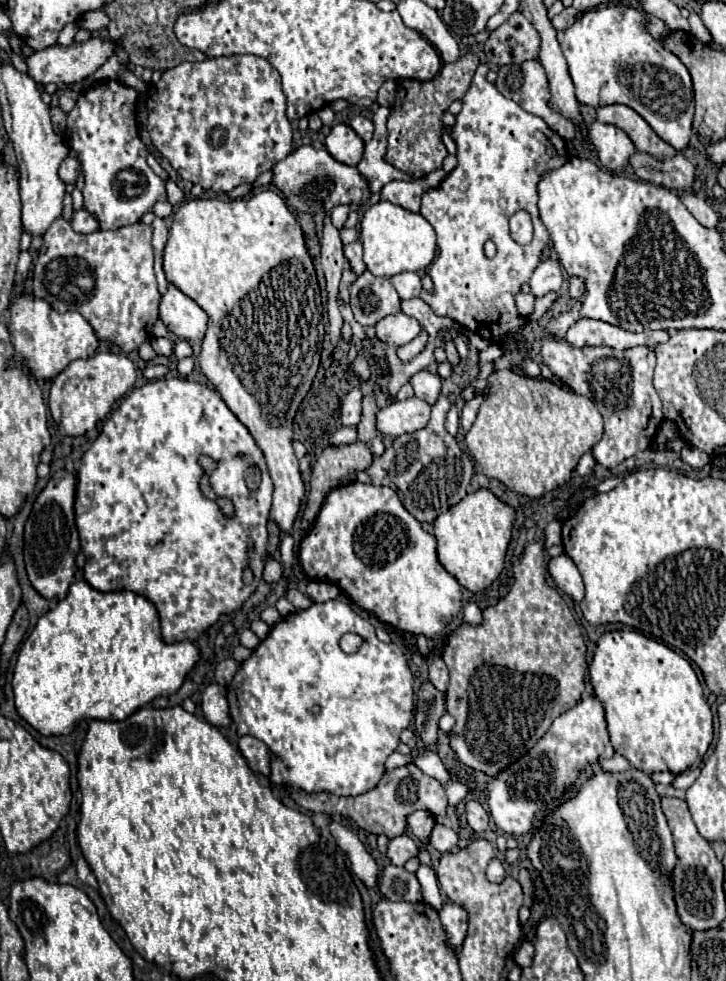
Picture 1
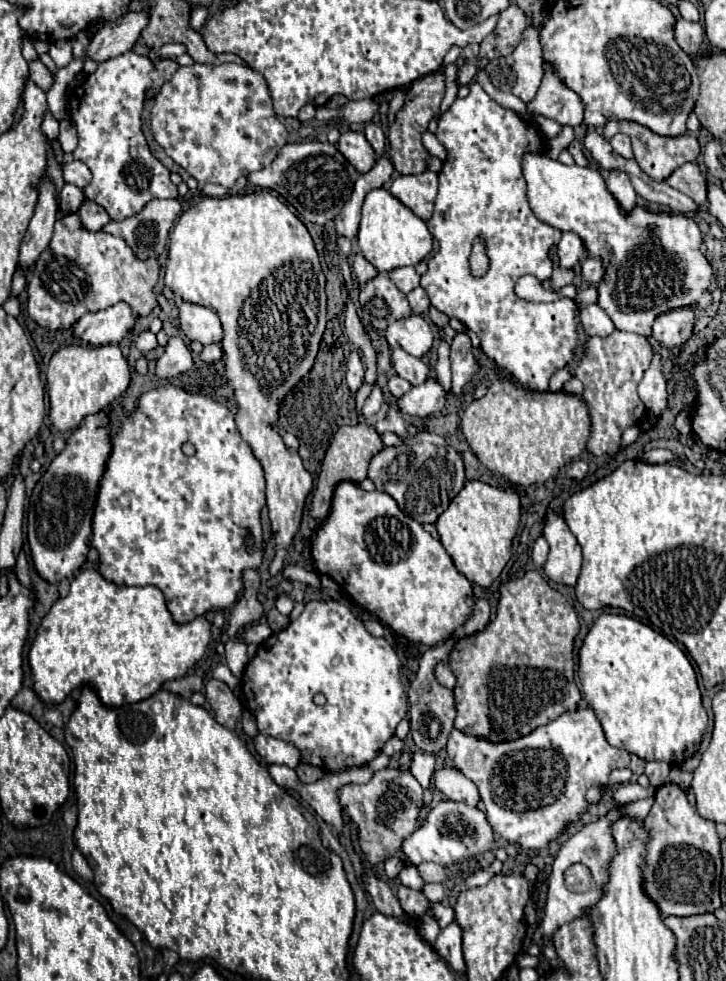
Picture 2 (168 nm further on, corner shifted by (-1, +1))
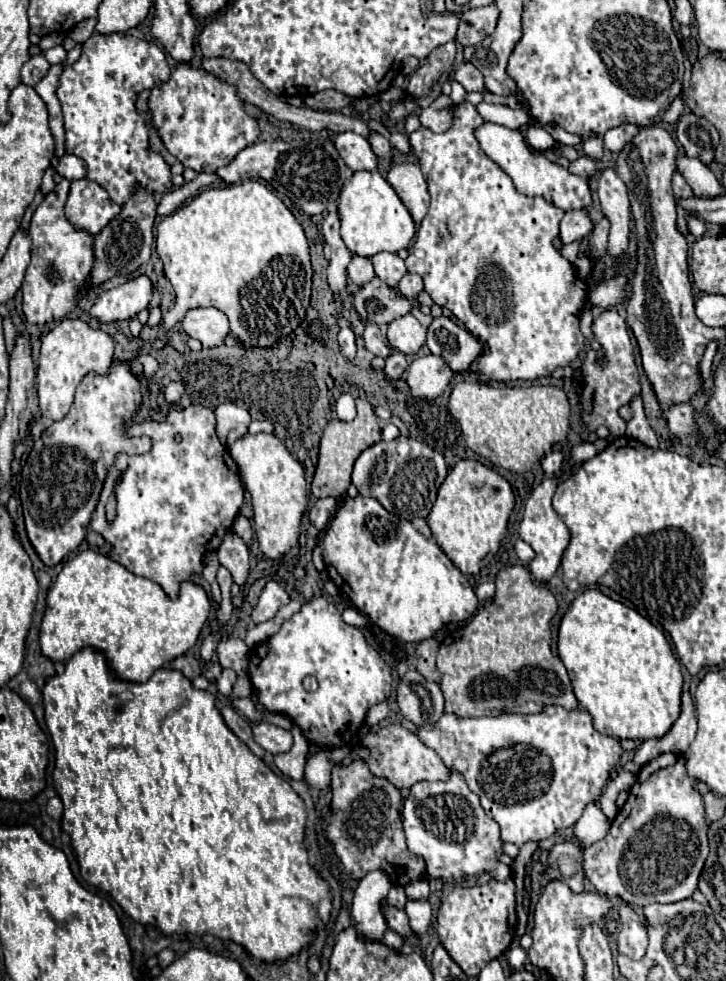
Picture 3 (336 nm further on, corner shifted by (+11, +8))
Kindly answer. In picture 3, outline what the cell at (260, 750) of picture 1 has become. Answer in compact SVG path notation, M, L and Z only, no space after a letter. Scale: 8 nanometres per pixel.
M259 722L259 724L253 724L253 738L255 742L271 752L273 756L275 754L283 754L283 752L289 752L291 746L293 746L293 736L291 732L287 730L281 730L273 724L267 724L267 722Z

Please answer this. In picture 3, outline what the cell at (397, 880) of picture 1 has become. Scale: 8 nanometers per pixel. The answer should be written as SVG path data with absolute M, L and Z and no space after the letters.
M391 886L389 894L387 894L387 902L391 906L395 906L395 908L403 908L405 906L405 900L407 900L407 896L405 896L403 888L401 886Z

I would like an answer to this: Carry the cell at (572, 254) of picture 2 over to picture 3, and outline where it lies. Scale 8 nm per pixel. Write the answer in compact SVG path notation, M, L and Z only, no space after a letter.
M587 210L565 212L565 216L559 224L559 238L561 238L563 244L571 244L575 240L581 240L581 238L589 236L593 227Z

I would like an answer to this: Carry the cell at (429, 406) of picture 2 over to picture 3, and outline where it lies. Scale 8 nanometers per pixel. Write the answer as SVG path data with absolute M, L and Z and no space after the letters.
M433 354L421 356L413 360L413 364L409 366L409 376L407 376L409 396L433 400L443 394L451 378L453 378L453 372L447 368L441 356L433 356Z

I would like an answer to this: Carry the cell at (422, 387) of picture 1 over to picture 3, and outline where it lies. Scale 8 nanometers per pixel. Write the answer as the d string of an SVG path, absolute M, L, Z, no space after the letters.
M367 324L365 326L363 342L365 342L365 348L371 350L379 358L389 358L393 354L393 348L387 344L387 338L377 324Z

